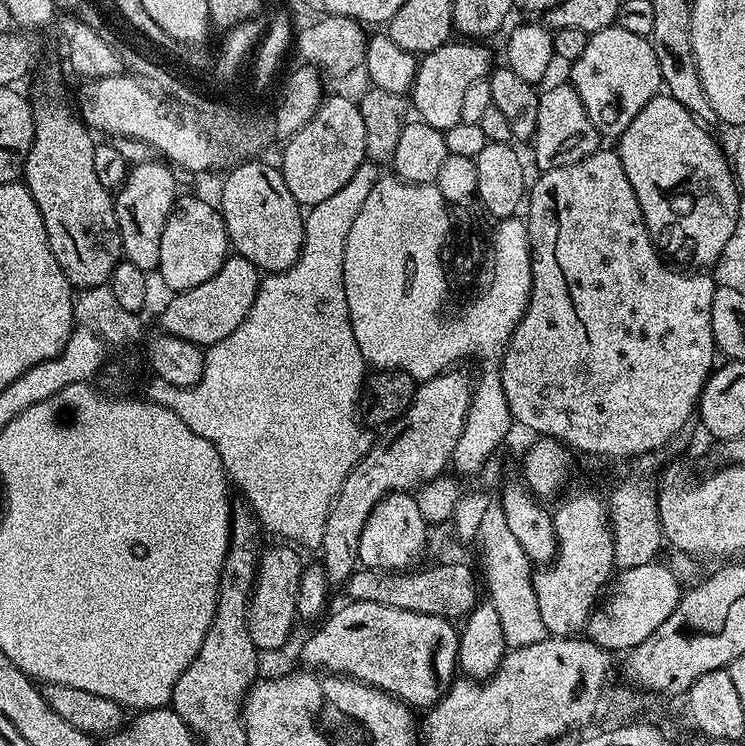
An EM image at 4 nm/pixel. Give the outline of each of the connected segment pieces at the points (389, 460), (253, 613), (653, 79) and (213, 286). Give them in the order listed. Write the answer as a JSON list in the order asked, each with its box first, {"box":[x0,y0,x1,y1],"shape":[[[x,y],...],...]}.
[{"box":[322,370,473,585],"shape":[[[460,370],[441,372],[423,381],[417,387],[412,405],[398,419],[387,425],[381,440],[377,439],[367,454],[346,474],[342,490],[330,506],[326,526],[322,534],[322,563],[328,575],[329,585],[343,585],[358,568],[360,555],[358,542],[362,538],[362,526],[370,518],[370,510],[389,492],[407,492],[430,483],[449,467],[454,446],[464,429],[464,423],[472,401],[473,377]]]},{"box":[248,542,306,653],"shape":[[[280,542],[277,548],[265,547],[260,553],[260,562],[256,566],[256,582],[252,585],[248,602],[248,629],[254,646],[261,653],[278,651],[287,642],[292,627],[298,624],[298,582],[306,567],[305,561],[300,561],[299,554],[301,555],[295,547],[284,542]]]},{"box":[570,26,662,138],"shape":[[[619,26],[591,33],[586,42],[586,50],[582,50],[577,60],[571,61],[570,68],[572,68],[570,83],[582,98],[586,106],[586,114],[590,114],[590,122],[594,122],[594,126],[604,138],[621,136],[626,126],[634,122],[638,110],[642,110],[642,106],[646,106],[646,102],[655,98],[662,88],[658,58],[654,58],[651,39],[630,34],[630,30],[622,30]]]},{"box":[160,255,262,346],"shape":[[[229,255],[214,278],[206,278],[198,286],[169,295],[168,305],[160,312],[161,333],[188,340],[191,344],[207,346],[222,342],[242,326],[242,318],[250,314],[254,298],[260,289],[262,273],[245,256]]]}]

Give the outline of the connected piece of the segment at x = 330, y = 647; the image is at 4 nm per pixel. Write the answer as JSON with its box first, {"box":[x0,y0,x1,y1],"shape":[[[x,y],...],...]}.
{"box":[300,599,460,710],"shape":[[[349,599],[300,648],[301,665],[343,674],[397,696],[416,710],[427,710],[457,679],[460,632],[451,619]]]}

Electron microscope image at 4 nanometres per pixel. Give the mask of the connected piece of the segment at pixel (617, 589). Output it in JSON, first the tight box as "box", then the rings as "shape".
{"box":[585,561,684,652],"shape":[[[659,561],[620,570],[609,583],[602,607],[592,612],[585,624],[587,639],[607,652],[631,648],[644,642],[674,612],[684,590],[677,576]]]}

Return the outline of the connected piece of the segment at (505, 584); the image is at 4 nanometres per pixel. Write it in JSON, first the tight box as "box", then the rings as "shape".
{"box":[476,502,546,648],"shape":[[[489,502],[486,506],[476,540],[480,544],[480,560],[484,563],[484,576],[488,582],[487,599],[498,612],[507,647],[525,648],[527,644],[542,642],[546,633],[534,594],[534,563],[522,550],[518,538],[514,538],[500,502]]]}

